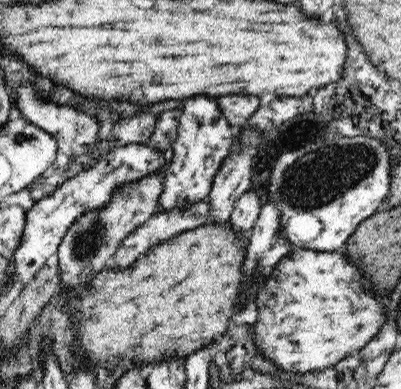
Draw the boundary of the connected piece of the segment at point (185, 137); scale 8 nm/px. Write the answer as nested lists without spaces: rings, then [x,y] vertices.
[[[200,94],[182,101],[178,137],[173,143],[168,165],[164,170],[164,189],[156,211],[181,208],[195,201],[206,200],[216,173],[235,141],[236,128],[222,114],[218,102],[212,96]]]

